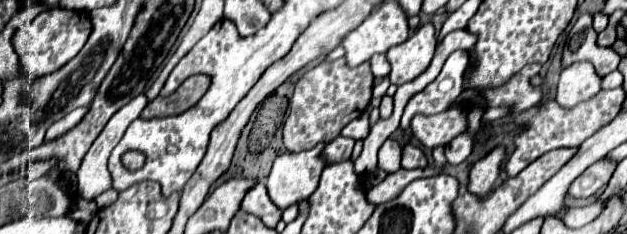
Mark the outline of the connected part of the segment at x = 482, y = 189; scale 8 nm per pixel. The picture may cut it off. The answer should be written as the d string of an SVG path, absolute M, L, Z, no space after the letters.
M503 145L495 147L483 159L479 159L469 173L469 185L467 185L469 191L479 195L479 197L487 195L493 189L493 185L501 173L503 159L505 159L505 147Z

